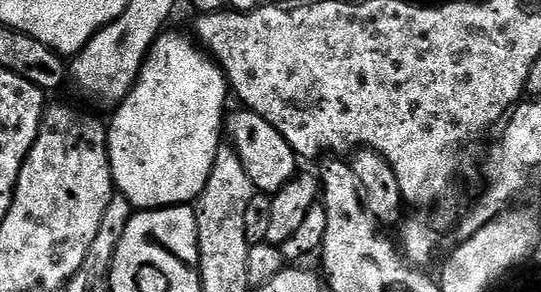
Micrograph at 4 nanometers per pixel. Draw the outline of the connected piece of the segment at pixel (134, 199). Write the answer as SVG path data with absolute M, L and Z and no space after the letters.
M172 29L164 30L162 35L158 35L151 51L147 54L147 60L143 63L141 73L133 85L133 89L125 97L125 101L114 108L115 115L109 119L109 130L107 132L107 152L111 158L111 180L115 183L115 191L123 195L130 201L135 209L154 209L156 207L177 207L190 204L199 198L201 189L205 189L205 181L209 181L209 173L213 169L213 161L217 149L221 145L219 138L225 135L225 114L223 110L227 107L227 95L229 99L229 84L227 76L224 75L222 67L203 50L202 46L190 34L178 35Z

